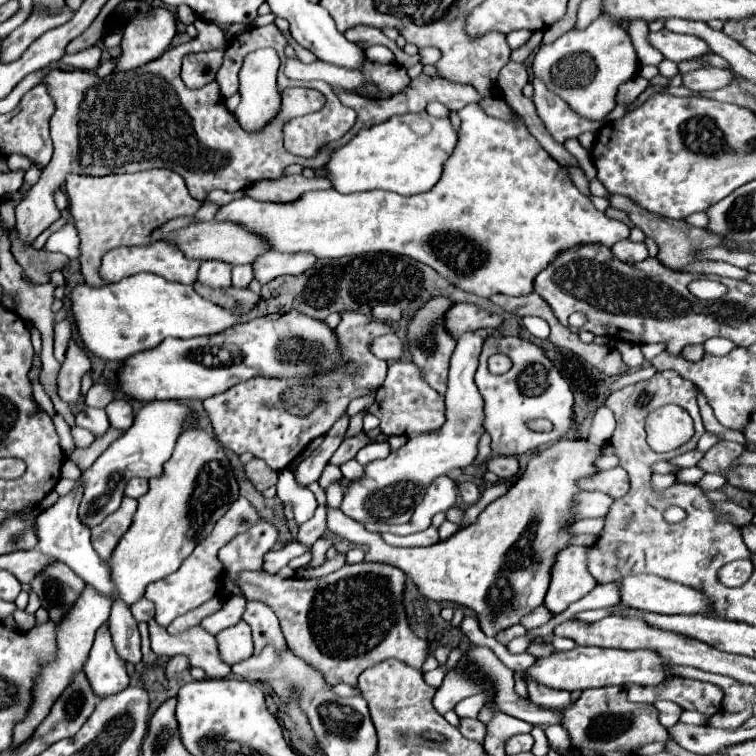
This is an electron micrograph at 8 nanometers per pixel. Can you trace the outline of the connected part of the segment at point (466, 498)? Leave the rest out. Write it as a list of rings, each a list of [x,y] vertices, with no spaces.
[[[463,482],[463,484],[459,484],[459,492],[461,492],[461,498],[463,498],[463,502],[465,502],[467,506],[475,504],[475,502],[481,498],[481,492],[479,492],[479,488],[477,488],[473,482]]]

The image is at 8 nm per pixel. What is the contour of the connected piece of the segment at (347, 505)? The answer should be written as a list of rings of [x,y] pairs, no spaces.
[[[467,334],[467,336],[461,336],[457,340],[457,348],[453,352],[453,358],[451,358],[451,368],[449,368],[449,388],[447,388],[447,394],[445,394],[445,424],[443,428],[431,432],[431,434],[419,434],[415,438],[409,438],[409,442],[399,448],[397,452],[391,452],[385,460],[377,460],[377,462],[371,462],[369,466],[365,466],[365,476],[361,480],[355,480],[351,482],[351,486],[347,488],[345,492],[345,498],[343,498],[343,504],[341,504],[341,510],[351,516],[353,520],[361,522],[361,524],[367,524],[367,522],[389,522],[389,524],[405,524],[411,520],[413,516],[413,510],[415,506],[419,504],[419,500],[423,498],[427,486],[439,478],[439,476],[445,476],[445,474],[451,474],[453,470],[463,470],[467,466],[473,464],[475,456],[477,456],[477,446],[479,446],[479,440],[485,432],[483,428],[483,398],[473,382],[473,376],[475,376],[475,370],[477,370],[477,358],[479,358],[479,352],[481,352],[481,344],[483,340],[477,336],[477,334]]]

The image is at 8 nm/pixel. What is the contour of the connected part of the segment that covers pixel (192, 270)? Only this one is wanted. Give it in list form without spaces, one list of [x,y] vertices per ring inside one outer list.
[[[159,240],[159,242],[151,242],[147,246],[121,246],[121,248],[107,252],[99,272],[109,282],[119,282],[119,280],[133,276],[133,274],[139,274],[139,272],[153,272],[153,274],[161,274],[167,280],[179,280],[183,284],[195,284],[199,266],[201,266],[201,260],[187,258],[179,248],[175,248],[175,244],[167,244],[165,240]]]

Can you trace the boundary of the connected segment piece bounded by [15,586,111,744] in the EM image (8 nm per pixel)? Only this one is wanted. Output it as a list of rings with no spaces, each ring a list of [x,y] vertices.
[[[87,586],[87,592],[83,592],[83,596],[79,596],[79,604],[75,604],[75,608],[71,608],[71,616],[67,616],[67,620],[63,620],[63,624],[57,624],[57,644],[59,644],[59,656],[55,660],[55,664],[43,664],[43,672],[39,674],[39,680],[35,682],[35,706],[31,710],[31,716],[27,716],[27,720],[19,722],[19,726],[15,726],[15,744],[19,744],[21,740],[27,740],[27,736],[31,736],[31,732],[45,720],[45,716],[49,714],[51,704],[61,696],[63,688],[67,688],[67,684],[71,682],[71,676],[83,668],[91,644],[95,640],[95,632],[99,628],[99,624],[103,624],[103,620],[109,618],[109,610],[111,610],[111,600],[107,600],[107,596],[99,596],[99,592],[91,590]]]

